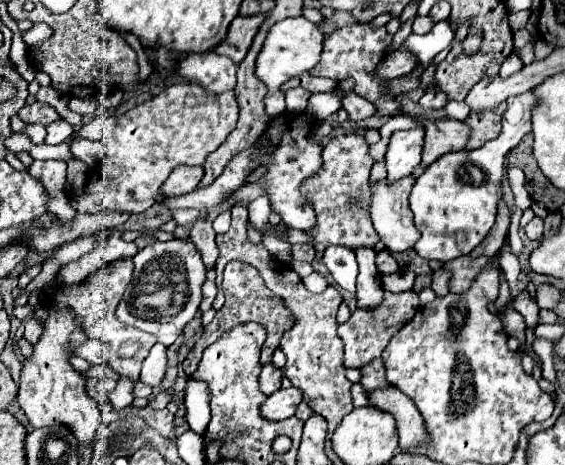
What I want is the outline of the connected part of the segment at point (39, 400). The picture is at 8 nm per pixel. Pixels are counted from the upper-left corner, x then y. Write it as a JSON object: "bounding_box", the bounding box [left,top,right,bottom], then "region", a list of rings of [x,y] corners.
{"bounding_box":[17,310,101,446],"region":[[[49,310],[49,318],[41,340],[33,348],[33,356],[25,360],[21,372],[21,388],[17,402],[27,414],[33,428],[45,428],[53,424],[67,426],[77,438],[79,446],[91,446],[95,432],[101,424],[97,402],[85,392],[85,378],[67,362],[71,348],[85,342],[85,334],[73,326],[73,314],[69,310]]]}

